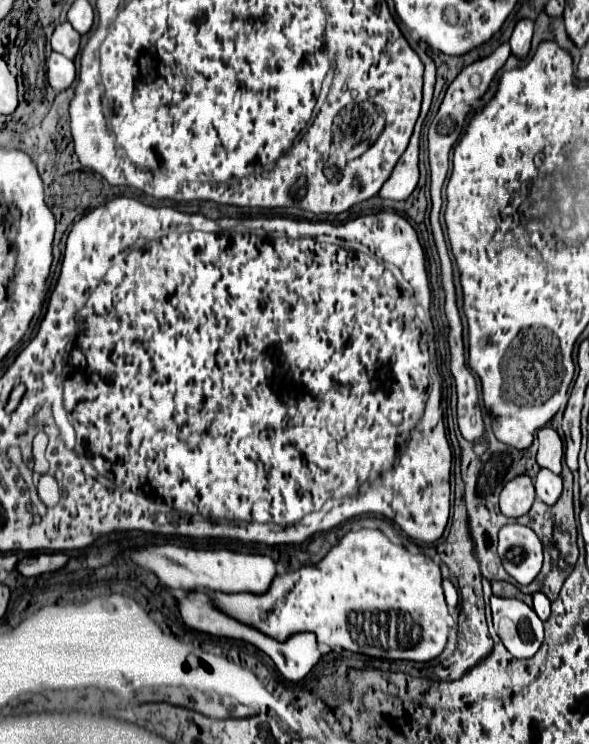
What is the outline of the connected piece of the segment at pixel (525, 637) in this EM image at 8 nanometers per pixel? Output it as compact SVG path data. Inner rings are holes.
M491 597L493 625L507 647L517 659L529 659L543 643L543 621L537 613L519 599Z

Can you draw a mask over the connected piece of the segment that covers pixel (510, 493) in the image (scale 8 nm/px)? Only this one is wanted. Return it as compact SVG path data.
M517 475L503 487L499 507L505 517L521 517L531 509L533 499L535 499L533 481L527 475Z

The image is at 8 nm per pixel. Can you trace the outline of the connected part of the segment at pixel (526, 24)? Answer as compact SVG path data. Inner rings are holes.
M521 19L515 29L513 29L513 35L511 35L511 51L515 57L519 59L525 59L531 51L531 37L533 37L533 21L529 19Z

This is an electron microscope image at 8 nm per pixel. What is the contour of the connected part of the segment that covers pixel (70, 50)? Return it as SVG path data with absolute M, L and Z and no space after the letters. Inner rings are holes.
M61 23L55 27L55 33L51 37L51 47L53 51L69 59L75 59L81 49L81 35L71 27L71 23Z

